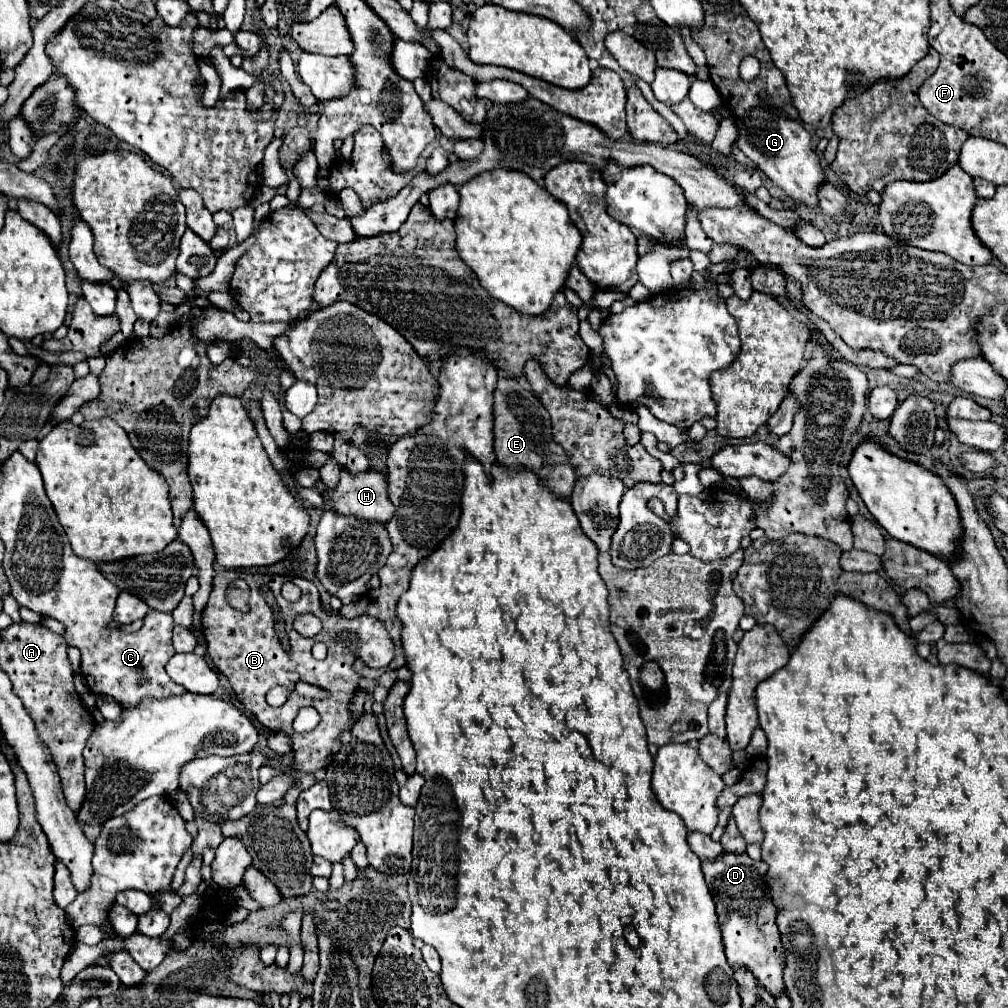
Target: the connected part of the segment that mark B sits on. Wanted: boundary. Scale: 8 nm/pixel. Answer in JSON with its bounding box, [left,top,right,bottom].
[203,571,393,775]

